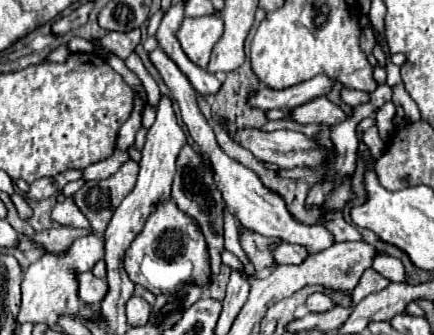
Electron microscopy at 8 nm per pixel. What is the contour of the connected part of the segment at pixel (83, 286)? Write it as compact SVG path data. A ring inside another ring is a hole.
M85 273L79 279L79 297L85 303L91 303L95 307L99 307L99 303L103 301L103 297L107 295L107 283L103 279L93 277L93 273Z

